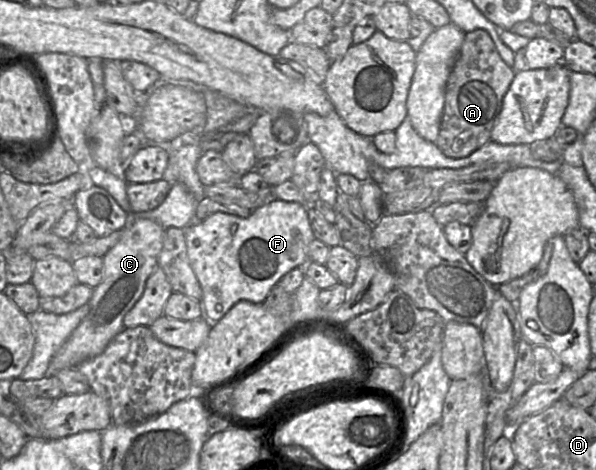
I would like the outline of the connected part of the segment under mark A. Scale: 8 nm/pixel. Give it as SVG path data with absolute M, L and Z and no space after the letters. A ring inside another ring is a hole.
M486 31L465 33L459 56L446 84L444 109L435 142L446 157L468 157L491 140L491 131L514 75L515 72L502 60Z

